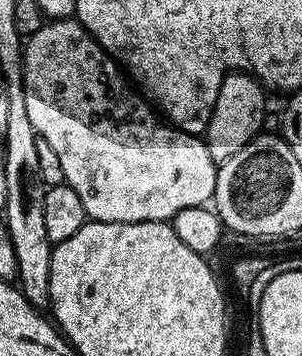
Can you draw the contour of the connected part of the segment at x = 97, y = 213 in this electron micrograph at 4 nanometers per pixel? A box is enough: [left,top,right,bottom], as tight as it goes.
[22,18,219,222]

